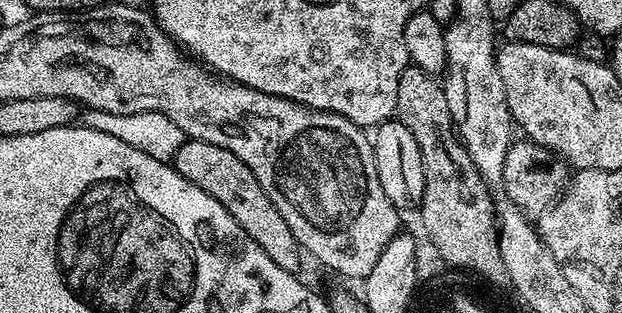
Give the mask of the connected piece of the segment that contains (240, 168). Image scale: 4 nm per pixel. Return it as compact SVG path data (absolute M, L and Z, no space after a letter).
M188 139L178 149L174 166L179 175L198 185L198 189L210 193L210 197L214 197L214 201L218 201L218 205L222 205L226 213L238 221L240 228L260 246L270 261L274 261L274 265L293 273L299 272L302 248L294 233L290 233L290 225L282 221L270 197L266 197L262 185L258 185L258 177L254 177L254 173L250 173L250 169L246 169L246 165L238 161L234 153L230 153L230 149L218 149L218 145Z

